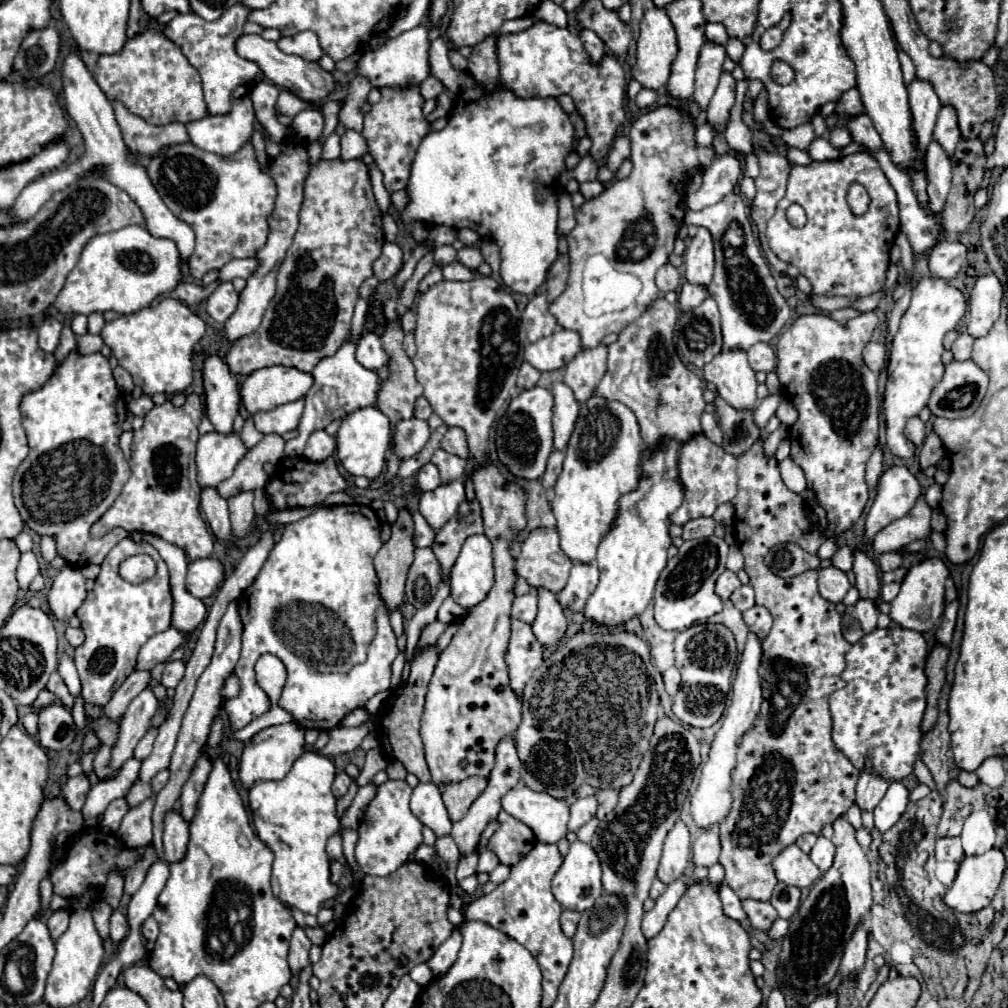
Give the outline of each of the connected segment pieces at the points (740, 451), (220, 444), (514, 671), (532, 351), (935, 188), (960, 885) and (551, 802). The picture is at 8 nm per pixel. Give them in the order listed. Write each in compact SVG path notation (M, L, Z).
M716 397L714 403L724 433L724 451L732 453L734 457L744 455L754 445L754 441L760 439L760 429L754 425L752 413L738 411L720 397Z
M206 433L198 439L196 449L196 473L198 485L202 489L216 487L224 479L234 473L236 463L246 453L244 445L238 441L236 433L220 435L220 433Z
M512 619L512 635L506 649L506 665L510 689L522 697L524 685L530 681L532 673L540 667L542 661L542 645L536 641L532 627L518 619Z
M558 329L540 341L526 343L524 359L538 371L554 371L566 367L580 351L580 335L574 331Z
M932 141L926 151L926 193L932 213L942 215L946 197L950 191L950 159L946 157L944 149Z
M1000 849L964 857L956 881L944 897L946 905L962 913L974 913L988 907L1002 881L1004 869L1006 859Z
M518 785L502 797L502 809L528 825L540 843L558 843L566 837L568 803L548 793L536 793L526 785Z

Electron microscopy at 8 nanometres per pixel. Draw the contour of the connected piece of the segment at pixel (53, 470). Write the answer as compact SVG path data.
M72 351L64 363L54 371L50 381L22 399L22 427L28 437L30 453L18 467L14 481L14 503L24 523L38 535L52 535L58 545L58 555L74 567L90 563L100 565L110 549L128 537L124 529L112 529L100 539L90 537L90 527L112 507L120 495L124 483L130 477L130 465L118 447L122 435L122 423L126 419L126 403L112 377L112 367L102 353L78 355Z

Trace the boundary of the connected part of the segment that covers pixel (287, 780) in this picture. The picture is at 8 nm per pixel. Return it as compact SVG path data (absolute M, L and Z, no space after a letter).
M302 753L282 781L260 781L250 789L248 805L250 805L256 835L274 853L272 891L282 903L310 915L316 915L322 905L336 899L340 893L338 885L332 883L330 879L330 857L326 855L328 839L336 835L340 829L340 819L336 815L336 797L332 795L330 789L334 775L336 775L336 767L328 757L316 753Z

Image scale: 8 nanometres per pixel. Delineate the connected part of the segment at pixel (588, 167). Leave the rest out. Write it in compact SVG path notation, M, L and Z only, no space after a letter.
M586 155L586 157L578 163L578 167L576 167L572 173L574 173L574 179L576 179L578 183L594 181L596 175L598 175L598 163L596 163L590 155Z

